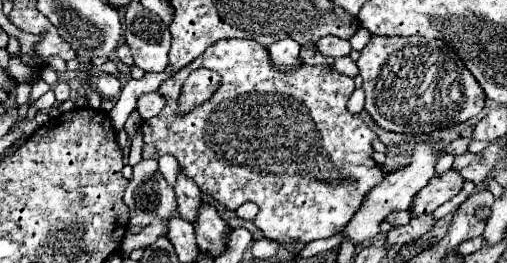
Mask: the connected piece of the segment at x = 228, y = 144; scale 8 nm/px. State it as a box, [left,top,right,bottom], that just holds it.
[142,39,386,246]

